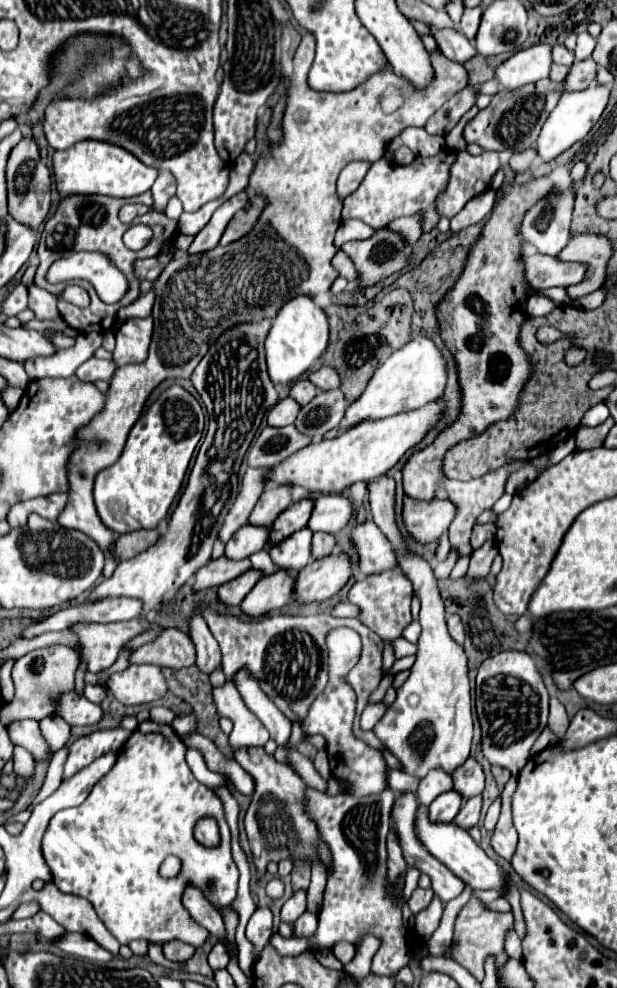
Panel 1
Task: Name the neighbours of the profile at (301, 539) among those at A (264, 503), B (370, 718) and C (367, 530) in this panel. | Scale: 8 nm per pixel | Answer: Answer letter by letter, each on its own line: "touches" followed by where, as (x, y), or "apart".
A: apart
B: apart
C: apart

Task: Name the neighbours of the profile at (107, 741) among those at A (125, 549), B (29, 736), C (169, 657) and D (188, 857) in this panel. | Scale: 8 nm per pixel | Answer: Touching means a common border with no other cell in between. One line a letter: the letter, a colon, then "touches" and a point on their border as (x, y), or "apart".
A: apart
B: apart
C: apart
D: touches (126, 740)

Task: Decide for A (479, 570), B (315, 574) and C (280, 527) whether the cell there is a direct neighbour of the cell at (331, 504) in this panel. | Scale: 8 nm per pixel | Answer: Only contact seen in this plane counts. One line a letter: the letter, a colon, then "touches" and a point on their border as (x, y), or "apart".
A: apart
B: apart
C: touches (312, 511)

